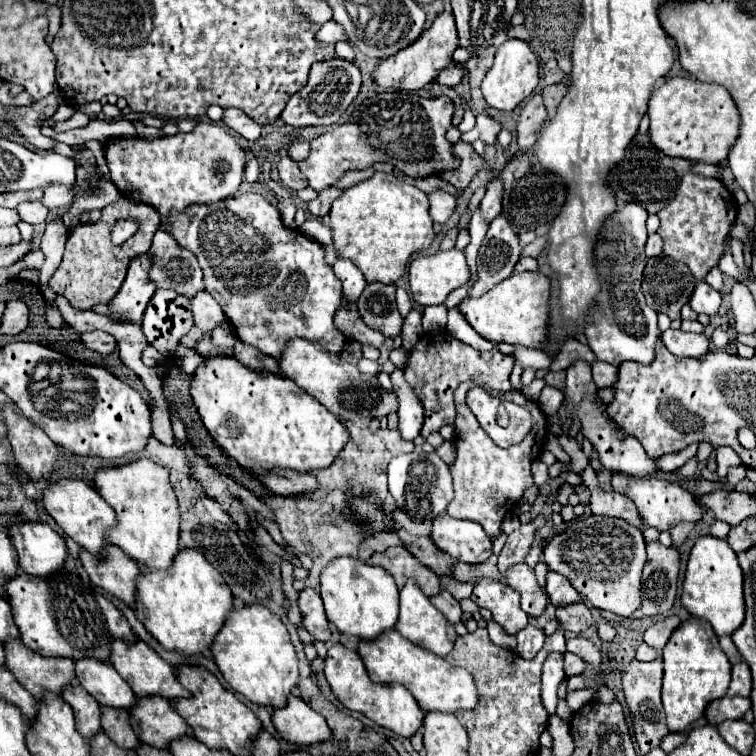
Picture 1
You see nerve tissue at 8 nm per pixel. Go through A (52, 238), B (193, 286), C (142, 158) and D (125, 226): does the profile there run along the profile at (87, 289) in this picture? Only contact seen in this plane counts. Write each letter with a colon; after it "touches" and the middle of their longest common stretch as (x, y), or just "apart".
A: touches (61, 258)
B: touches (152, 239)
C: touches (147, 205)
D: touches (128, 237)

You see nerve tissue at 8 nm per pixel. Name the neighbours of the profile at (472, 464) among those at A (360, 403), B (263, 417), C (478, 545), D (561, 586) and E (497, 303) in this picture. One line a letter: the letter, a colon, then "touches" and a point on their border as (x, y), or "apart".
A: apart
B: apart
C: touches (471, 521)
D: apart
E: apart

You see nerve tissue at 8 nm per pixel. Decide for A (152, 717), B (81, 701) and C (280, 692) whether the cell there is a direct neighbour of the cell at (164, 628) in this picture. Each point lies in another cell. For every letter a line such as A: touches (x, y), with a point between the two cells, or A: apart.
A: apart
B: apart
C: touches (221, 629)

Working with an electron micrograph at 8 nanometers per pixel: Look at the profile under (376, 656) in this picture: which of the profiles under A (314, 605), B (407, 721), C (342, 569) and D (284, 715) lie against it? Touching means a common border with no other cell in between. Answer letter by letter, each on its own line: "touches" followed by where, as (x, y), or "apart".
A: apart
B: touches (389, 683)
C: touches (377, 637)
D: apart

